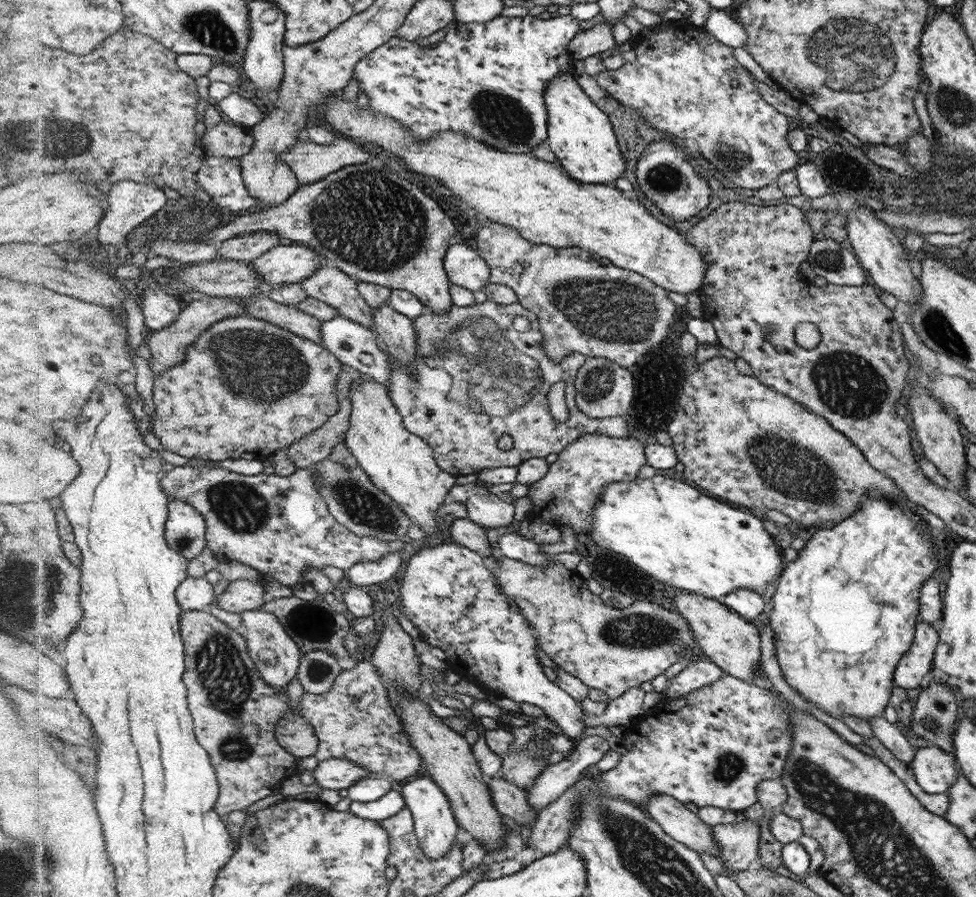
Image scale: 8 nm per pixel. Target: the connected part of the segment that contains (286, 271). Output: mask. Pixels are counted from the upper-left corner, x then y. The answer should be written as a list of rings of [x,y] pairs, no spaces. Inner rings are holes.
[[[304,244],[280,245],[251,263],[267,284],[301,282],[321,267],[319,254]]]

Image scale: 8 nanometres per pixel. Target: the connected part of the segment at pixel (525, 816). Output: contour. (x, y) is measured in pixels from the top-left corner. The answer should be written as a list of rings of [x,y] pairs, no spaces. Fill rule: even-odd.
[[[502,776],[486,778],[489,790],[492,791],[493,802],[501,814],[510,816],[516,823],[531,828],[537,820],[538,812],[529,806],[527,791],[514,783],[505,781]]]

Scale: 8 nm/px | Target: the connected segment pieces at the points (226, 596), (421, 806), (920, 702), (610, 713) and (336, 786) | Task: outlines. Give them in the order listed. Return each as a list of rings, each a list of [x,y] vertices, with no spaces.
[[[248,579],[232,582],[218,598],[218,607],[228,612],[242,614],[247,610],[258,610],[269,601],[266,588]]]
[[[428,774],[406,783],[401,789],[405,800],[405,806],[413,813],[413,822],[416,827],[416,835],[420,840],[421,849],[432,860],[441,859],[447,855],[453,842],[456,840],[458,822],[451,809],[445,792],[435,783]]]
[[[931,679],[929,683],[923,686],[922,692],[920,692],[918,700],[916,700],[913,708],[910,728],[911,730],[914,730],[914,734],[916,734],[916,736],[920,736],[920,738],[926,740],[928,745],[939,746],[942,750],[949,751],[950,753],[954,752],[956,759],[956,751],[954,751],[954,748],[952,747],[953,738],[950,736],[950,728],[952,728],[952,724],[956,722],[956,716],[958,716],[958,702],[956,702],[953,689],[947,684],[939,683]]]
[[[640,687],[629,689],[622,697],[608,702],[606,711],[602,715],[591,715],[583,710],[583,721],[587,726],[600,726],[601,724],[623,726],[625,729],[633,722],[637,722],[644,713],[642,703],[645,697]]]
[[[329,758],[322,760],[311,770],[315,783],[328,790],[344,790],[364,777],[378,777],[369,770],[346,760],[345,758]]]

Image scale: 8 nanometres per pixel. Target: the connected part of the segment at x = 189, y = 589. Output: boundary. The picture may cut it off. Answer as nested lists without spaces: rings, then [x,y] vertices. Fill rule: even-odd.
[[[189,576],[178,589],[177,595],[185,611],[206,611],[216,600],[216,588],[206,577]]]

